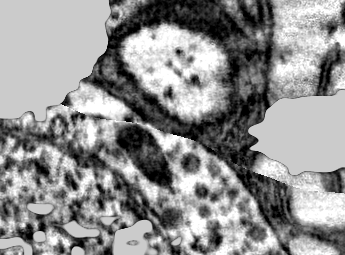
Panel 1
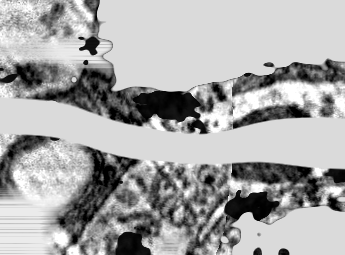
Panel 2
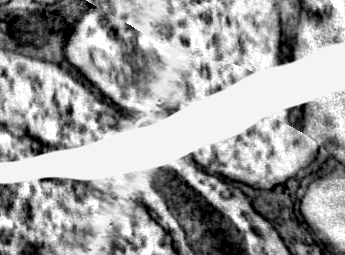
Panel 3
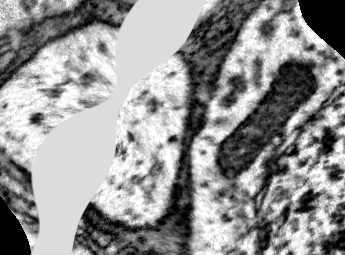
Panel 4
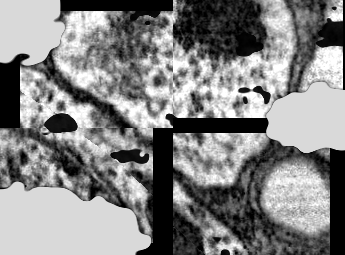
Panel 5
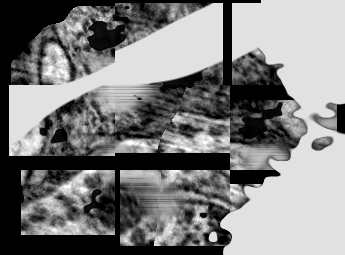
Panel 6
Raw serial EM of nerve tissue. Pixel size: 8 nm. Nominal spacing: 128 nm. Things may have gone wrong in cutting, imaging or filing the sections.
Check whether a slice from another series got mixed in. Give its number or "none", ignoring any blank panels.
none

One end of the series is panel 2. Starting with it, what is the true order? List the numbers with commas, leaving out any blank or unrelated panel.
2, 6, 1, 4, 3, 5

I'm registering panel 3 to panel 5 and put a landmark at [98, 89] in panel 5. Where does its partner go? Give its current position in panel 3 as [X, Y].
[95, 87]

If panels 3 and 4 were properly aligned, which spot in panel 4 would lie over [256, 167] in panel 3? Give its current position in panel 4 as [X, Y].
[186, 71]

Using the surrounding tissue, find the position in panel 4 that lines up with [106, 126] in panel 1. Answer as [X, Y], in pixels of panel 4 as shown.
[230, 222]

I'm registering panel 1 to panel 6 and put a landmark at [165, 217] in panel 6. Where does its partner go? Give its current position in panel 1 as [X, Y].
[108, 192]

